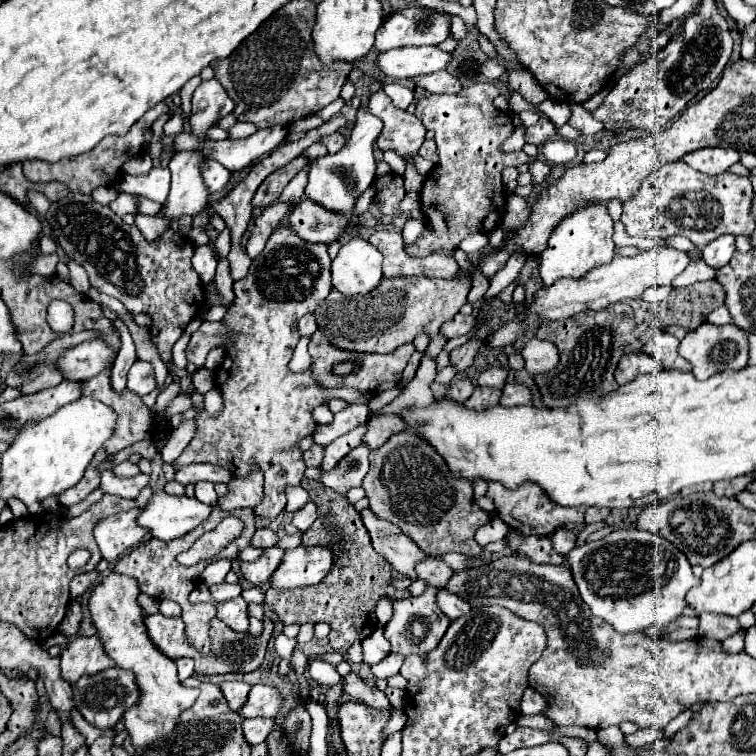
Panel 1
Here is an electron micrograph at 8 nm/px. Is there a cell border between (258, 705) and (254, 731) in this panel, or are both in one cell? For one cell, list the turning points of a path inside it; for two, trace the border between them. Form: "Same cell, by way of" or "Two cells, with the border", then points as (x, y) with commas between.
Two cells, with the border (243, 719), (259, 717), (263, 719), (275, 719)

